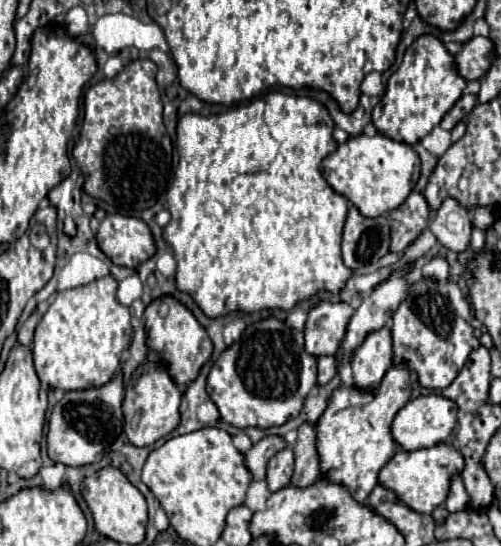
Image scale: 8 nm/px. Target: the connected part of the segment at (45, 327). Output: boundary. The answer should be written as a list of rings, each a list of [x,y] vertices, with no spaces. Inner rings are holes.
[[[112,275],[88,285],[60,291],[40,319],[32,343],[34,367],[44,387],[74,391],[100,387],[110,381],[120,365],[120,353],[130,345],[130,311],[116,299],[118,281]]]

